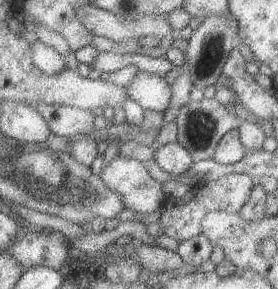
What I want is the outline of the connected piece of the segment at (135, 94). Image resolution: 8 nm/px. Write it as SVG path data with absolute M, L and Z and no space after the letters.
M141 71L133 82L126 86L131 99L137 102L145 111L165 112L170 105L172 96L170 85L166 78Z

